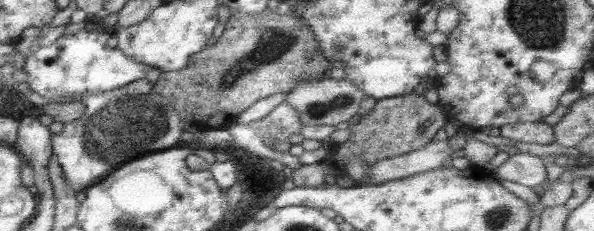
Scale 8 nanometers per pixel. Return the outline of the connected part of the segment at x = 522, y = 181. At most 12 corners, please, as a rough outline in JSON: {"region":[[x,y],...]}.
{"region":[[518,153],[494,169],[525,187],[546,183],[543,158]]}

